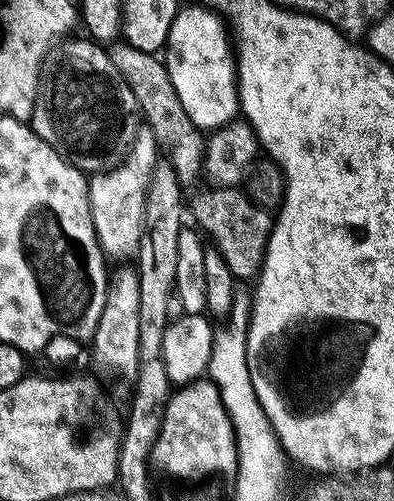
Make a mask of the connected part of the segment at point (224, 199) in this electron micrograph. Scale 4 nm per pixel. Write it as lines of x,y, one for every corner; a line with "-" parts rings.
214,187
209,191
211,193
202,193
194,201
197,228
209,240
210,237
214,240
214,245
232,276
257,278
262,260
266,257
266,244
272,228
271,214
247,197
241,188

